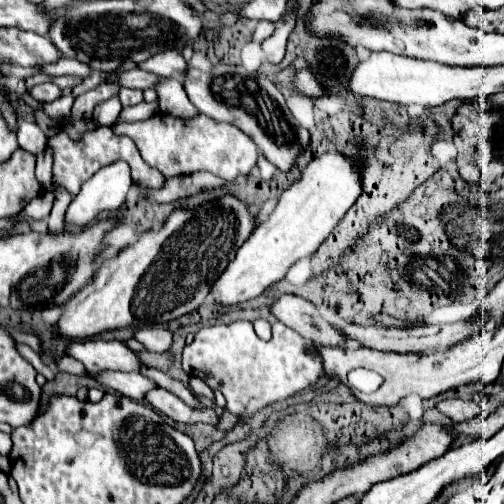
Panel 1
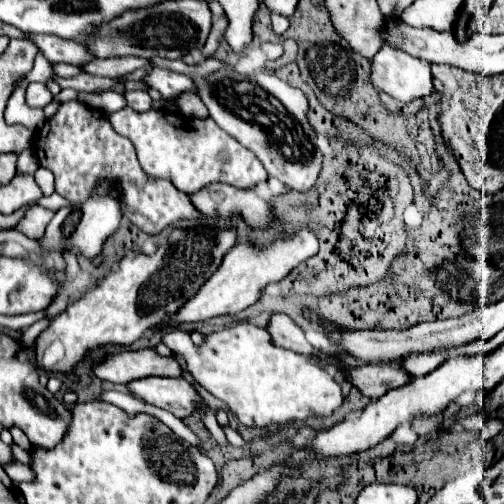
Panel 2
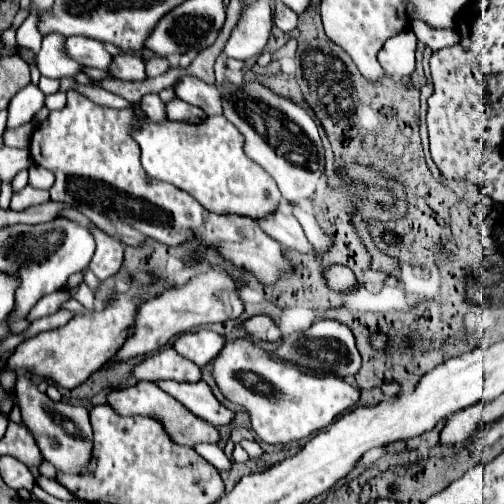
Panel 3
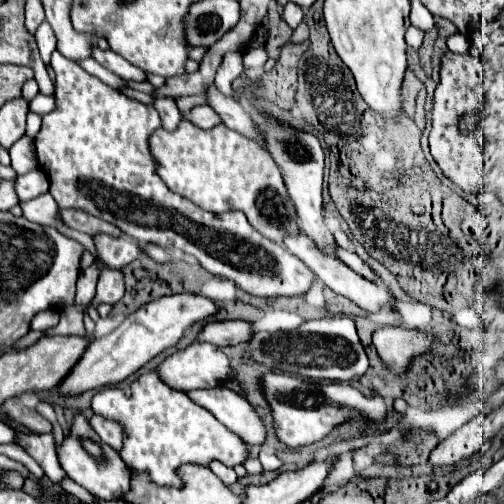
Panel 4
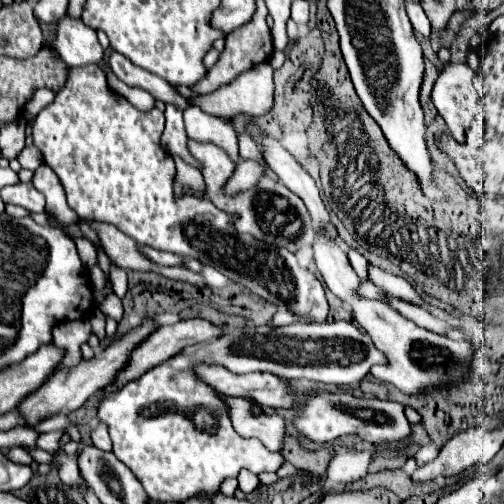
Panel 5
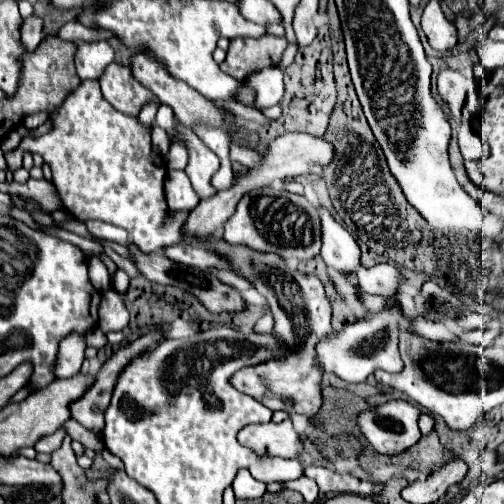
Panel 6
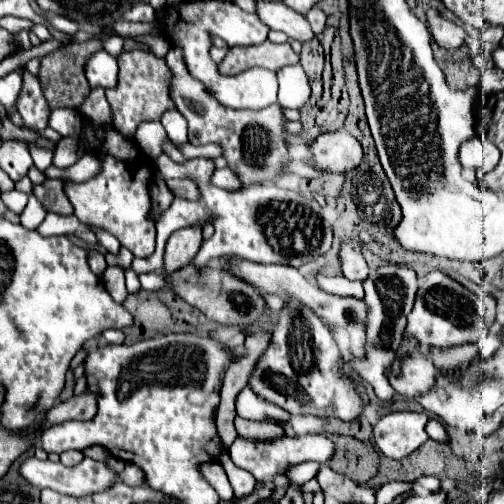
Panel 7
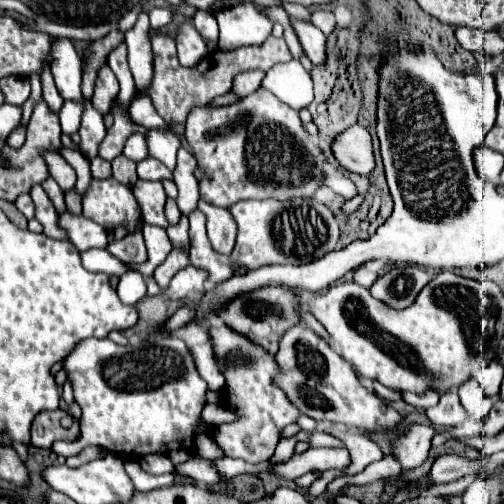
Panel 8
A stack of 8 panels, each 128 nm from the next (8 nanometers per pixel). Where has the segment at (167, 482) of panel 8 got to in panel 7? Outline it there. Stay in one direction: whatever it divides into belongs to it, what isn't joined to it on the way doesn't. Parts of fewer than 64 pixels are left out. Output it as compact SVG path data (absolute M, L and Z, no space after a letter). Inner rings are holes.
M126 462L126 466L124 466L124 470L122 470L122 474L118 476L124 484L128 484L128 486L140 486L140 484L144 484L146 480L144 480L144 472L136 466L136 464L130 464L130 462Z

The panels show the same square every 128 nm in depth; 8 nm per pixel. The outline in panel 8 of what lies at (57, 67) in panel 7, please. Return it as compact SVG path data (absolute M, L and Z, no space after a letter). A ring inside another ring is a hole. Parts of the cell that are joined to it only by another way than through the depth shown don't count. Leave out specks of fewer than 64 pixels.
M118 26L112 28L112 32L96 42L92 42L92 46L88 48L88 56L86 56L86 72L82 74L82 94L90 100L92 96L92 88L98 76L98 70L108 62L108 54L120 46L124 42L124 32L118 30Z

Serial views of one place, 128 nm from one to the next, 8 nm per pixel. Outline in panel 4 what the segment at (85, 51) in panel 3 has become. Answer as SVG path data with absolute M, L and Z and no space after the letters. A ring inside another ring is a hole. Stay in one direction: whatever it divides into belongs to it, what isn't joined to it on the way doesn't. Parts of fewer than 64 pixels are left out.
M98 46L94 48L92 54L104 68L108 68L110 72L118 74L124 80L134 80L134 82L146 82L146 72L132 66L128 60L124 60L120 54L116 54L114 50L100 50Z

